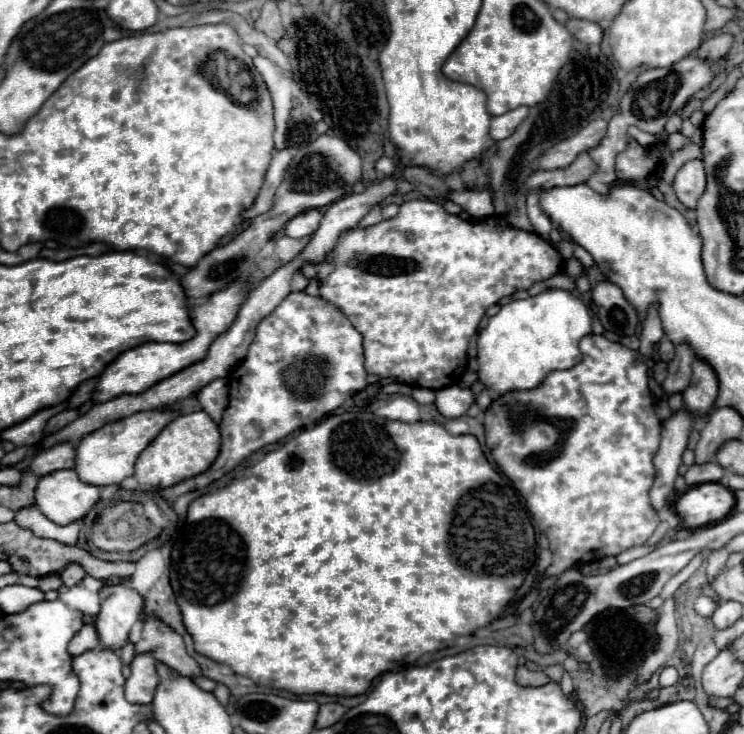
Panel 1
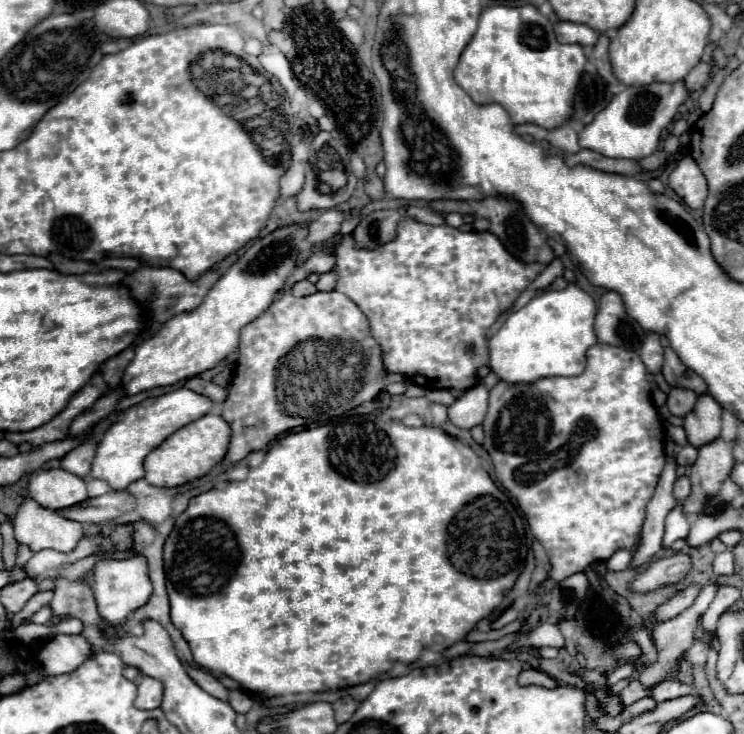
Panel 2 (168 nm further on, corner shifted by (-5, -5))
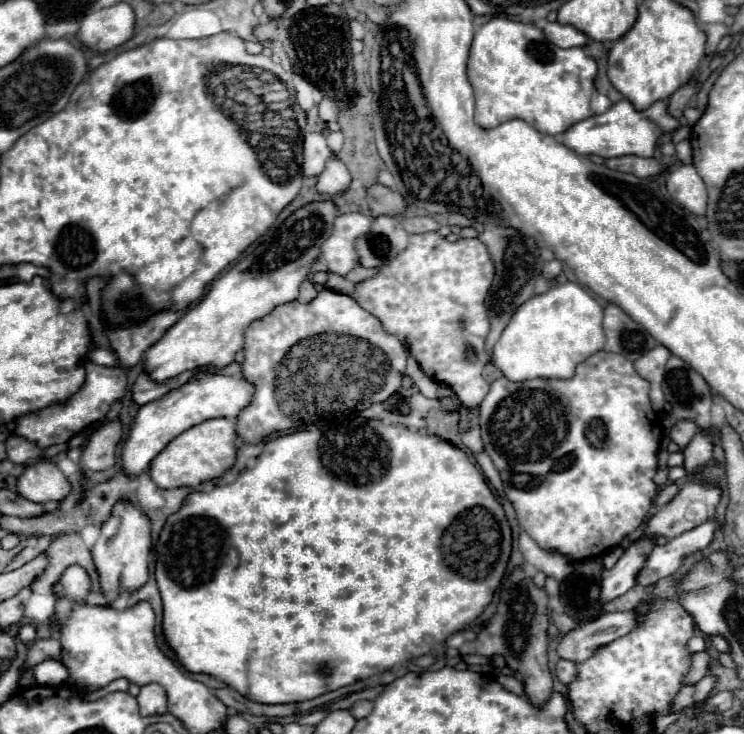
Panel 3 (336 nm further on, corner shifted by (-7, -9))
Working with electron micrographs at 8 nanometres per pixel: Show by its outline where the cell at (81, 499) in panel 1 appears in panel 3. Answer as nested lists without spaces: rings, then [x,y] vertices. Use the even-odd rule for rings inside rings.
[[[52,461],[26,465],[16,479],[18,493],[28,501],[60,501],[70,493],[70,483]]]

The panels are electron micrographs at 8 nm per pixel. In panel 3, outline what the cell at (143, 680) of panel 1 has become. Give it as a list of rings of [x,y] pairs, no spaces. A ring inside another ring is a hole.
[[[158,683],[144,685],[140,689],[136,701],[140,705],[140,715],[142,717],[148,717],[148,715],[164,715],[166,713],[166,691]]]

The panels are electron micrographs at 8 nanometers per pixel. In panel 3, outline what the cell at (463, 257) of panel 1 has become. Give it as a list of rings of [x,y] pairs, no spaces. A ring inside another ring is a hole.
[[[422,233],[410,235],[408,247],[392,263],[384,265],[376,277],[358,283],[352,297],[360,307],[382,321],[384,331],[400,337],[400,341],[410,341],[410,353],[430,379],[448,385],[464,407],[478,407],[490,387],[490,383],[482,377],[482,367],[488,363],[484,341],[490,331],[484,299],[492,279],[494,263],[488,249],[478,239],[448,241],[438,233]],[[468,349],[476,351],[476,365],[468,359]]]

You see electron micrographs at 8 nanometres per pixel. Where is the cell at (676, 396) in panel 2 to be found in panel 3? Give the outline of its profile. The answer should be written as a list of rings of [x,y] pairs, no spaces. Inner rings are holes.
[[[678,421],[670,431],[670,439],[680,447],[680,451],[684,451],[696,433],[698,427],[692,421]]]

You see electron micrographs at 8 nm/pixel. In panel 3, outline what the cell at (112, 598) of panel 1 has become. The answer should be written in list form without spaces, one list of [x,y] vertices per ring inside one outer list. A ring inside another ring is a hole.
[[[120,499],[112,507],[110,517],[100,527],[100,537],[92,547],[96,571],[100,575],[102,593],[106,601],[114,601],[122,589],[136,591],[148,581],[148,553],[150,553],[150,519],[130,501]]]

